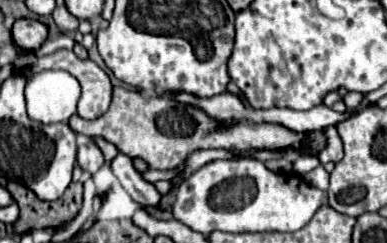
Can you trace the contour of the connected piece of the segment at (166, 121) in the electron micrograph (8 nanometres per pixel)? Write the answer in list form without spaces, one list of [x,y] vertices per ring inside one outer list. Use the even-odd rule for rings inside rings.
[[[113,87],[111,107],[105,115],[97,119],[83,119],[73,115],[69,127],[75,133],[87,137],[103,137],[111,141],[121,153],[145,159],[151,169],[173,169],[179,167],[185,157],[201,149],[235,149],[235,151],[253,151],[253,149],[289,149],[299,147],[301,133],[289,131],[277,123],[239,123],[233,129],[217,129],[217,121],[193,109],[193,105],[181,105],[165,97],[143,97],[139,91],[127,91],[123,87]]]

